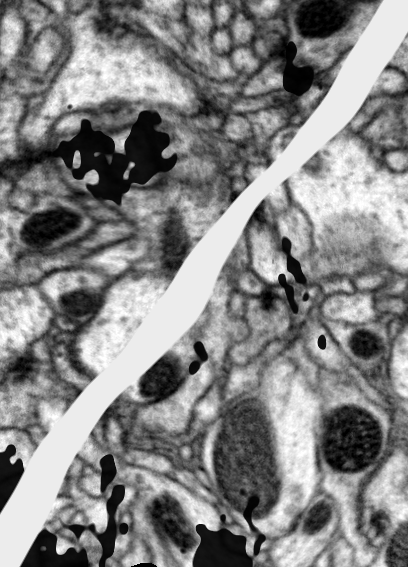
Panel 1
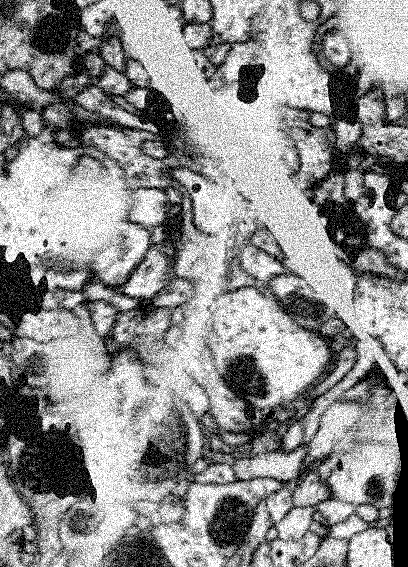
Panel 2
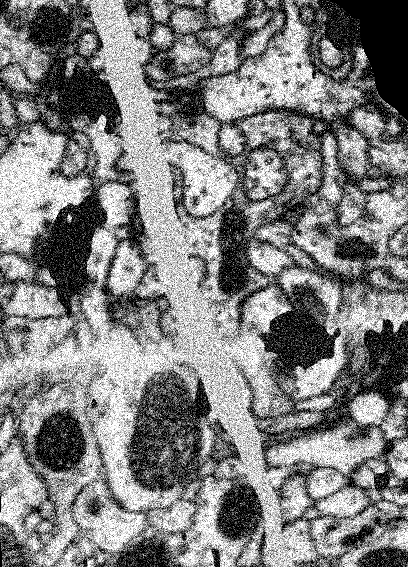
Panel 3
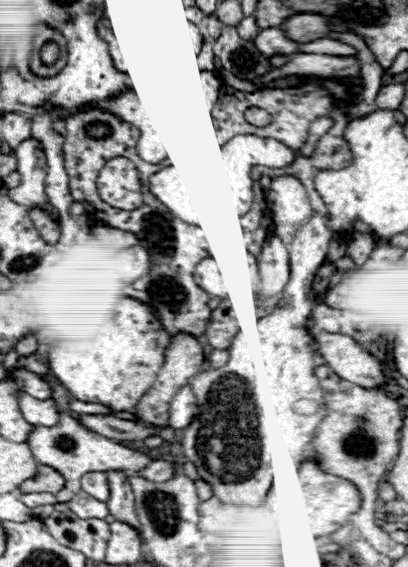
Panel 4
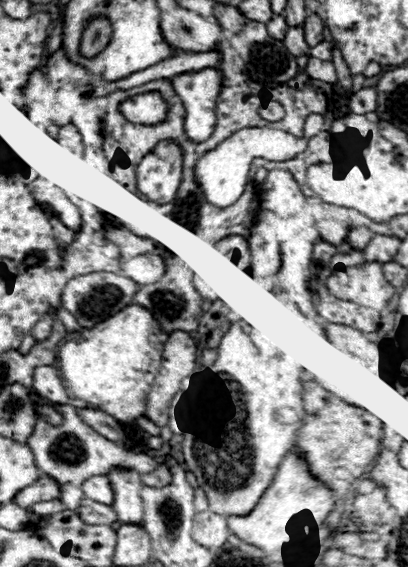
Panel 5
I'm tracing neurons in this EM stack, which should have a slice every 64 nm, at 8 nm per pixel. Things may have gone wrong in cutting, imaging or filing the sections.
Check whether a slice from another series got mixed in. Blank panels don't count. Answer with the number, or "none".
none

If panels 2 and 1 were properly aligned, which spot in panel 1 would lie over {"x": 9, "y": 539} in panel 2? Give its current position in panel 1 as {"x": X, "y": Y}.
{"x": 388, "y": 514}

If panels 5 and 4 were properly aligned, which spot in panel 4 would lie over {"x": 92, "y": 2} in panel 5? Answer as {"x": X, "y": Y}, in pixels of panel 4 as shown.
{"x": 46, "y": 16}

